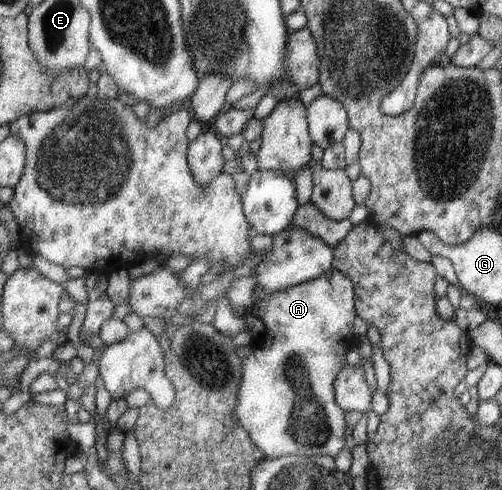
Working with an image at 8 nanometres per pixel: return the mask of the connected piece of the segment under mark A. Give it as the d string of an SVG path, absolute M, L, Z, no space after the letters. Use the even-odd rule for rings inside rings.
M332 269L319 279L261 297L258 315L265 325L263 334L265 339L264 343L258 343L252 347L252 353L244 357L244 371L240 380L238 399L236 399L236 409L232 414L236 416L236 426L240 426L240 429L244 428L251 440L255 442L256 448L264 452L264 455L270 459L284 456L330 456L334 458L340 457L340 453L344 453L344 449L348 449L348 437L352 437L353 431L348 429L347 410L341 407L335 399L334 383L339 373L343 371L344 367L347 367L346 353L356 346L360 337L356 335L356 317L359 316L359 311L355 309L353 285L354 283L346 274Z

